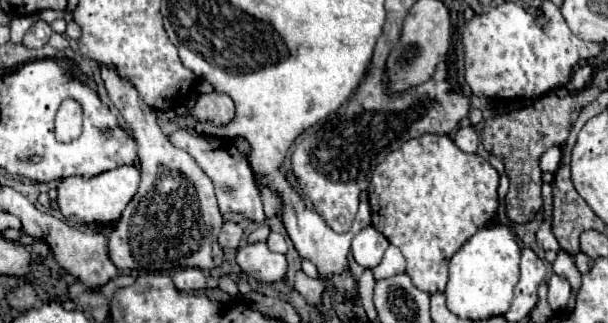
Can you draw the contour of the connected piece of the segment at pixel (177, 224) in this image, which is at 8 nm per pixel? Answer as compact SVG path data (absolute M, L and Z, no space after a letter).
M99 65L101 77L105 83L105 89L109 93L109 99L119 109L123 119L129 123L133 131L133 139L139 145L139 163L141 163L141 183L135 197L125 207L115 231L109 235L109 255L113 263L125 271L125 269L139 269L139 271L169 271L175 269L177 263L181 267L197 267L197 269L215 269L223 263L223 249L217 243L219 229L223 227L223 217L217 207L217 199L213 193L211 179L201 171L197 161L183 149L177 149L169 143L169 139L161 133L157 125L155 109L151 109L141 95L137 95L137 89L127 79L121 79L117 75L117 69Z

